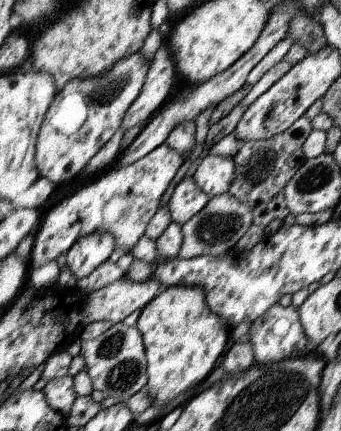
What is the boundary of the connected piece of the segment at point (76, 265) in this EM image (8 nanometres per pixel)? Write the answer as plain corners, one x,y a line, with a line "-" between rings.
104,232
78,238
78,242
72,244
66,256
66,265
76,278
76,283
92,274
92,270
96,270
100,264
104,264
114,252
114,246
116,240
112,238
112,234

